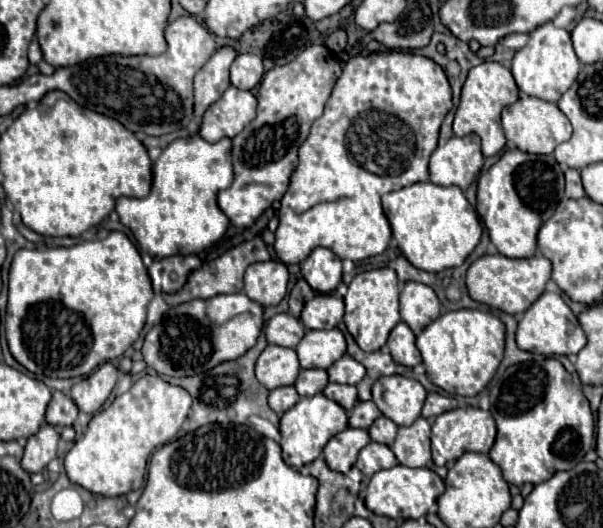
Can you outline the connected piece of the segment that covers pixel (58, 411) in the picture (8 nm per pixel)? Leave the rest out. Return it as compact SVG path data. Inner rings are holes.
M54 392L46 410L46 422L54 426L68 426L74 424L76 416L78 416L76 404L62 392Z

